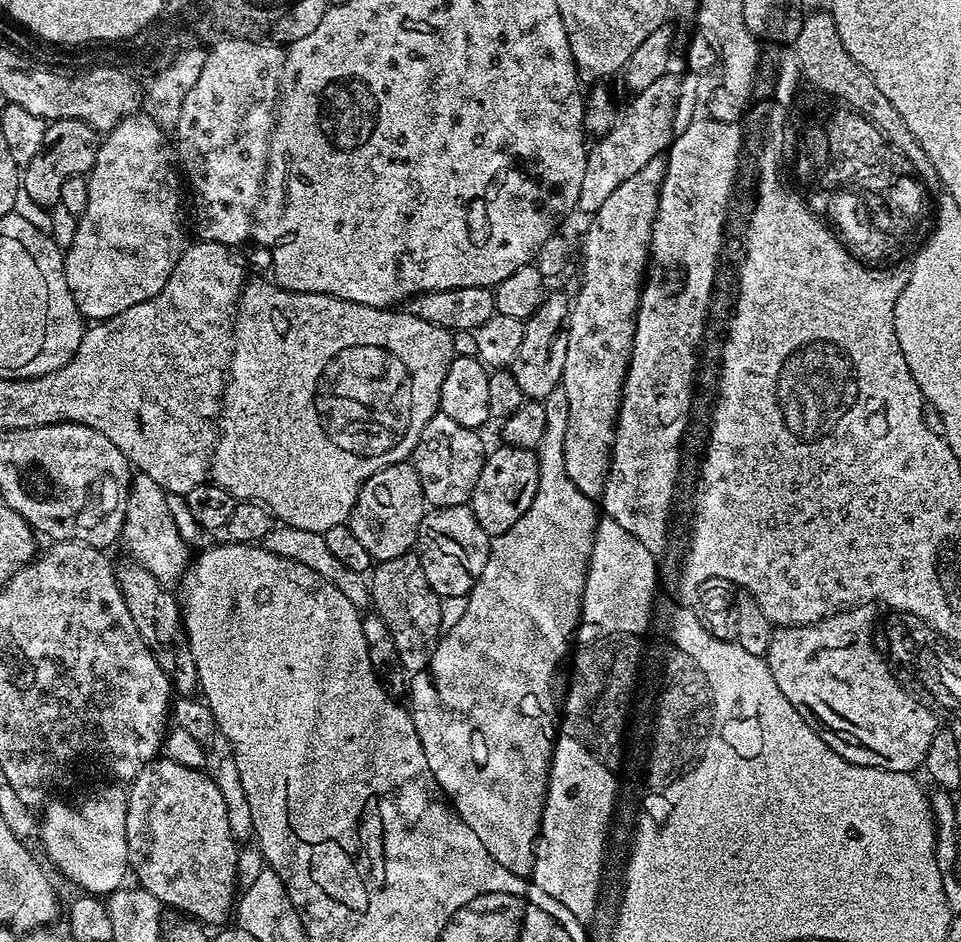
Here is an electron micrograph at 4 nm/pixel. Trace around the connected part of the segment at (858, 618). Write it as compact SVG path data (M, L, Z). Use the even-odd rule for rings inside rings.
M857 604L854 608L841 610L833 614L833 616L827 616L827 618L819 620L816 624L803 624L797 628L777 627L772 633L770 646L768 647L766 657L768 669L774 678L774 682L778 682L778 690L782 690L782 694L786 694L786 702L790 702L790 706L794 706L794 710L798 710L798 714L802 714L805 722L816 731L818 738L822 738L822 742L826 742L826 746L830 746L830 750L834 750L834 754L838 754L842 758L846 758L846 762L858 766L915 773L917 770L923 769L926 750L930 750L930 742L938 731L938 723L936 724L937 713L933 709L926 707L925 704L919 704L913 698L912 693L893 676L885 653L881 649L880 652L876 649L876 644L872 641L872 631L876 628L876 612L874 609L875 607L872 604Z

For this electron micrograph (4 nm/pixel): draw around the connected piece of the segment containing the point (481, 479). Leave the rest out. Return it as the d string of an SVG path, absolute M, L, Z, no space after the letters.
M509 444L499 447L485 455L482 474L478 474L470 501L474 518L478 518L478 526L482 526L490 538L506 534L506 530L510 530L510 526L514 526L514 522L518 522L518 518L530 510L530 502L534 502L534 494L538 490L535 451L531 448L515 448Z

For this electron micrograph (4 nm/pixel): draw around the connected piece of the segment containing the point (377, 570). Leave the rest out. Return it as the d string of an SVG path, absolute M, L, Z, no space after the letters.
M415 551L402 554L398 558L379 561L371 569L370 604L375 615L386 622L390 634L394 634L394 646L398 646L400 667L405 673L425 671L440 643L441 599L430 582L426 582L426 570L422 570L422 562Z

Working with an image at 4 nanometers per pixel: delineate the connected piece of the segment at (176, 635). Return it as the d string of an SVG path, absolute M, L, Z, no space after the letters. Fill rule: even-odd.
M135 562L127 563L115 569L116 581L126 602L126 610L130 610L130 618L134 618L134 626L138 626L138 634L142 634L158 666L162 666L162 670L168 675L173 689L180 696L192 696L199 689L200 679L198 670L194 666L194 654L190 654L188 635L184 632L181 605L177 597L175 600L168 593L169 589L146 569Z

